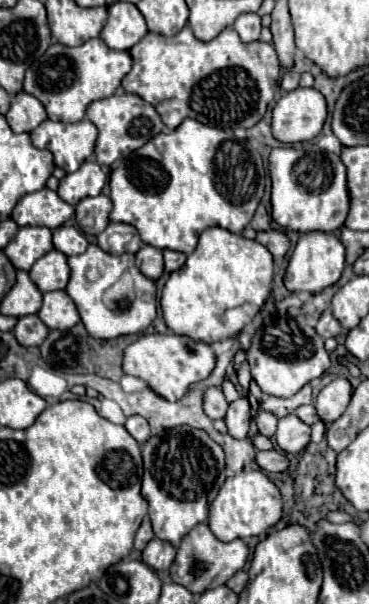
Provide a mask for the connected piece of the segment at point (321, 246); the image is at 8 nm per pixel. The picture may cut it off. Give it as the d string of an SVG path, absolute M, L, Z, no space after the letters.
M319 230L305 232L305 234L301 234L301 238L289 258L289 266L285 272L285 286L291 292L317 294L323 288L327 288L339 280L343 266L345 266L345 246L337 234L319 232Z

